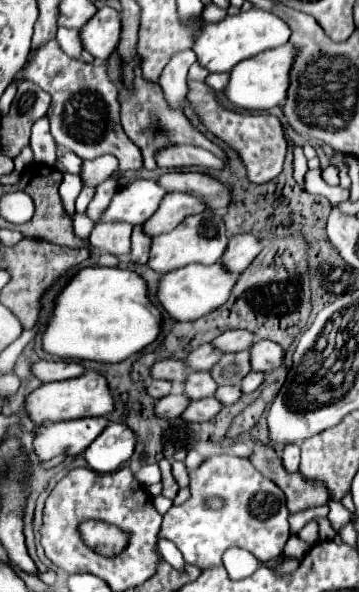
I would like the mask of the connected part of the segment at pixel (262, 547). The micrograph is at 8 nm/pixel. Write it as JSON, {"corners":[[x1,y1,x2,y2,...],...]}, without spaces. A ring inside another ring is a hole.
{"corners":[[235,455,209,457,201,467,189,473,193,479,193,493,189,501,179,507,171,507,159,531,159,539,167,539,183,553,185,563,199,567,201,571,221,565,221,557,231,547,249,549,259,561,271,561,283,553,289,539,289,509,285,493,273,485,263,473,259,473,249,459],[211,497,223,499,221,509,211,509,207,501]]}

